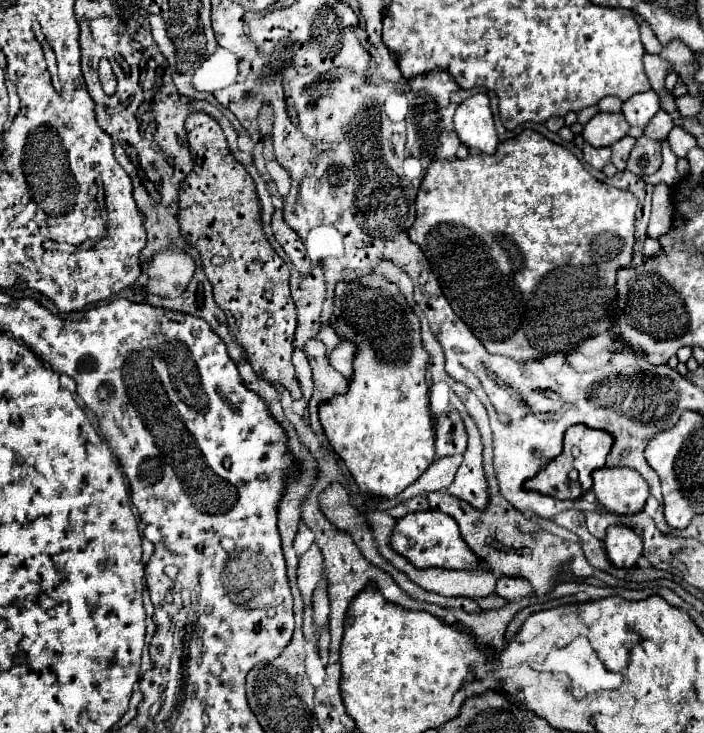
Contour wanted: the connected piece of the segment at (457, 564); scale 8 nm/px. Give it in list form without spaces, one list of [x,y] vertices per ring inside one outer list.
[[[440,511],[408,513],[402,519],[398,519],[396,529],[392,533],[392,547],[420,569],[424,567],[442,567],[442,569],[458,569],[458,571],[484,569],[484,561],[476,557],[476,553],[466,545],[466,541],[462,541],[456,521]]]

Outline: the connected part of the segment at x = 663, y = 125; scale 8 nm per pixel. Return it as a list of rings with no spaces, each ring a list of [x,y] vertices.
[[[660,109],[660,111],[650,119],[650,123],[648,123],[644,135],[648,135],[650,139],[664,141],[664,139],[668,137],[668,133],[672,131],[672,127],[674,127],[674,121],[672,121],[670,113],[666,113],[666,111]]]

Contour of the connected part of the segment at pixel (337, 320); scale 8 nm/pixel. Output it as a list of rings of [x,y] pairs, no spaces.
[[[376,273],[360,279],[360,281],[354,281],[354,283],[338,283],[336,285],[336,301],[334,301],[334,311],[332,311],[332,325],[336,327],[336,331],[346,337],[346,339],[352,339],[356,345],[358,345],[358,357],[354,359],[354,379],[350,381],[350,389],[346,395],[338,395],[326,403],[320,405],[320,423],[322,423],[322,429],[324,429],[324,435],[326,439],[330,441],[334,453],[344,461],[344,465],[348,467],[354,483],[358,485],[360,493],[364,495],[374,495],[374,497],[380,497],[380,499],[394,499],[404,487],[412,485],[428,467],[430,463],[434,461],[436,453],[434,453],[434,421],[432,421],[432,415],[430,415],[430,403],[428,403],[428,385],[426,385],[426,379],[424,379],[424,373],[426,373],[426,365],[428,365],[428,353],[422,349],[422,341],[420,341],[420,323],[418,323],[418,317],[414,315],[414,311],[406,305],[406,299],[400,295],[398,287],[388,283],[384,277],[378,277]]]

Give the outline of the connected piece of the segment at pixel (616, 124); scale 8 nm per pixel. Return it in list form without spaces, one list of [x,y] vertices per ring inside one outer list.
[[[598,113],[584,125],[582,137],[594,147],[610,147],[626,137],[628,129],[630,125],[622,113]]]

